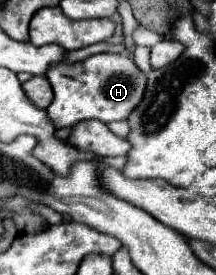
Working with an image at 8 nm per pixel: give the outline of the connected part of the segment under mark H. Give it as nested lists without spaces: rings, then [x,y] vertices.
[[[99,53],[81,63],[53,63],[45,77],[55,93],[45,113],[57,129],[73,127],[83,119],[99,119],[103,123],[127,119],[143,99],[147,85],[147,75],[127,55],[117,53]]]

